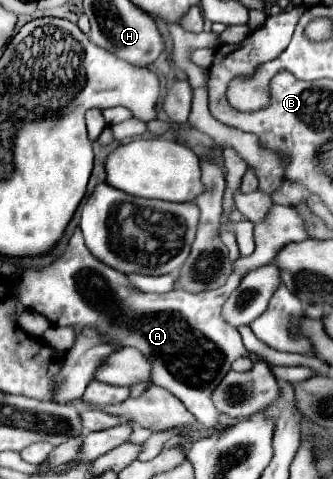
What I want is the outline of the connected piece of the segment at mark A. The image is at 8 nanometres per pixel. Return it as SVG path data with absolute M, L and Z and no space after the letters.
M273 205L269 209L269 213L265 215L263 221L255 223L253 229L253 237L255 237L255 253L251 257L241 257L235 261L235 271L229 277L229 281L221 287L221 289L213 289L209 293L185 293L181 289L173 289L165 295L155 295L155 293L143 293L137 287L131 285L129 277L109 269L107 265L103 265L101 261L97 261L89 249L83 243L81 231L77 229L69 241L69 247L65 251L65 255L53 263L51 267L45 267L41 271L25 271L23 279L21 279L21 289L19 289L19 301L27 307L27 309L35 309L35 313L51 319L53 325L57 327L73 327L75 333L79 335L85 327L93 327L99 335L109 337L109 343L113 347L135 347L139 349L151 363L151 379L155 385L169 389L175 397L179 397L181 403L185 403L185 407L195 415L195 419L209 429L217 429L219 425L219 413L211 403L211 393L213 389L221 383L221 379L227 375L229 365L239 359L239 357L247 357L253 363L261 361L261 357L257 353L251 353L243 347L241 343L241 335L237 329L233 329L231 325L227 325L221 317L221 307L223 301L237 289L241 277L245 271L257 269L265 263L273 263L277 251L291 243L291 241L305 241L309 239L309 231L307 231L307 221L301 217L301 213L293 207L285 207L285 205Z

